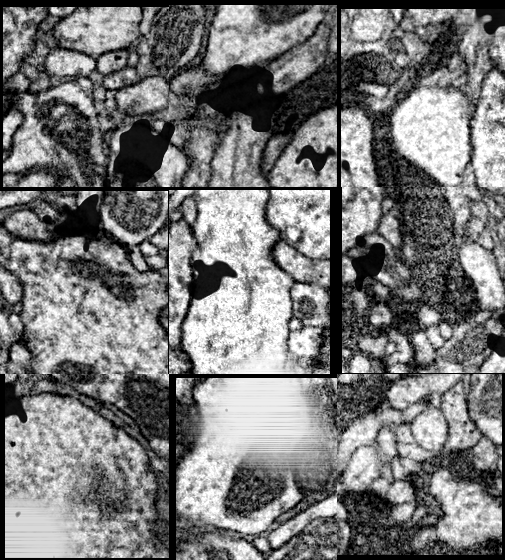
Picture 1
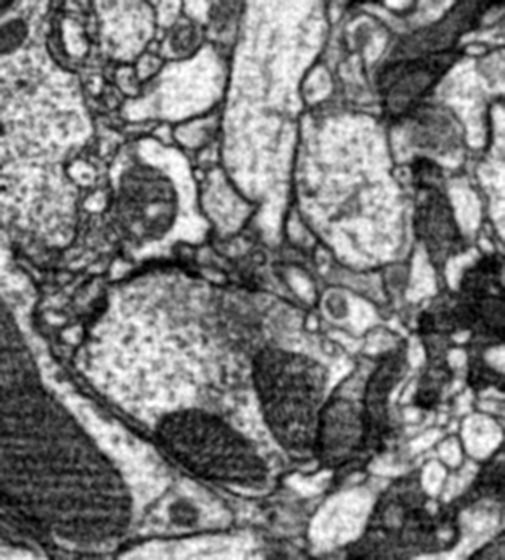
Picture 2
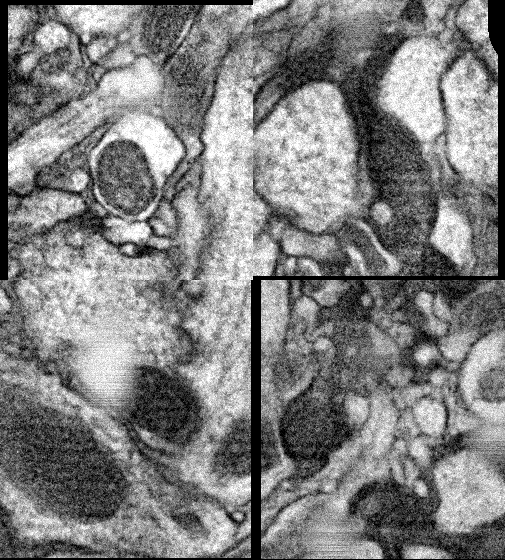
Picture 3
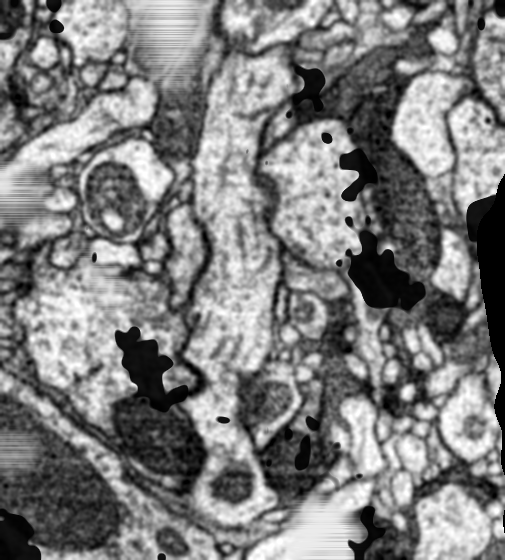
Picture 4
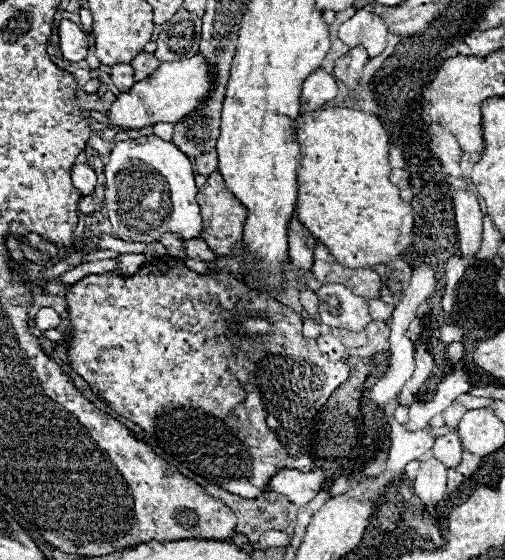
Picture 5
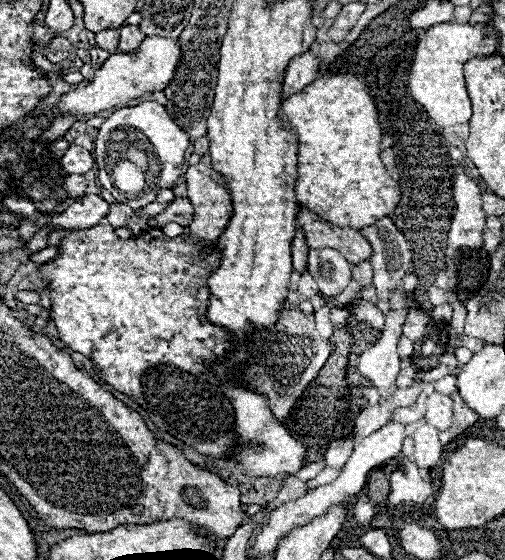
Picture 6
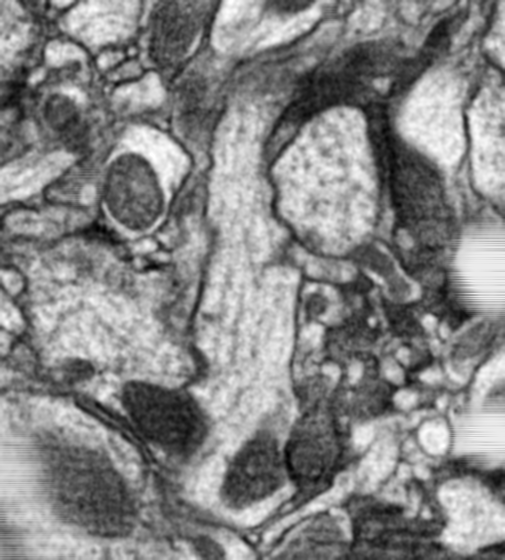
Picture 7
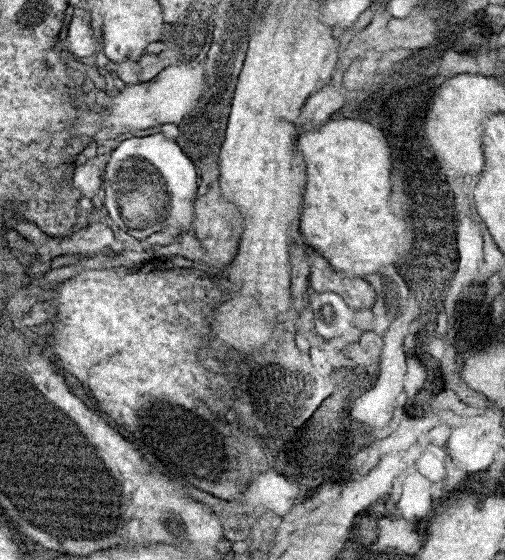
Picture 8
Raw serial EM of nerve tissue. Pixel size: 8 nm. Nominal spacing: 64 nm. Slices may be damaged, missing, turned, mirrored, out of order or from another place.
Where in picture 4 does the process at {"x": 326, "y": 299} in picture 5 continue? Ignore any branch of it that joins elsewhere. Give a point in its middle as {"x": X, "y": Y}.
{"x": 309, "y": 313}

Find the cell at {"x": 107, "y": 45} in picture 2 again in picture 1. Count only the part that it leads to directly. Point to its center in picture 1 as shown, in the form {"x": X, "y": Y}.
{"x": 98, "y": 27}

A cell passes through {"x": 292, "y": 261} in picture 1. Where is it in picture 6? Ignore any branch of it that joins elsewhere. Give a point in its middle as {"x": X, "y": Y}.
{"x": 321, "y": 234}

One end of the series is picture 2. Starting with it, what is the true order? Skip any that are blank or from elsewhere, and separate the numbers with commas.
2, 5, 8, 6, 4, 3, 7, 1

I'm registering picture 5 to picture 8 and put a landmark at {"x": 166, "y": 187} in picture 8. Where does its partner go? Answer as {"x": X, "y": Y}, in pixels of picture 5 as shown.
{"x": 163, "y": 186}

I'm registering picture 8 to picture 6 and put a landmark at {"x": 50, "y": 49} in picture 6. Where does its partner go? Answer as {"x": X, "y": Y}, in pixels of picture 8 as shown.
{"x": 65, "y": 73}

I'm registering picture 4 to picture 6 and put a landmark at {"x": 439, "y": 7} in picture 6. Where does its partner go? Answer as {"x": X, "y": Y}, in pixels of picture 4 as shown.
{"x": 428, "y": 53}

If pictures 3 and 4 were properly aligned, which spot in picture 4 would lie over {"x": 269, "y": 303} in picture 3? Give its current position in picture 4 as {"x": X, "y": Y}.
{"x": 253, "y": 334}

